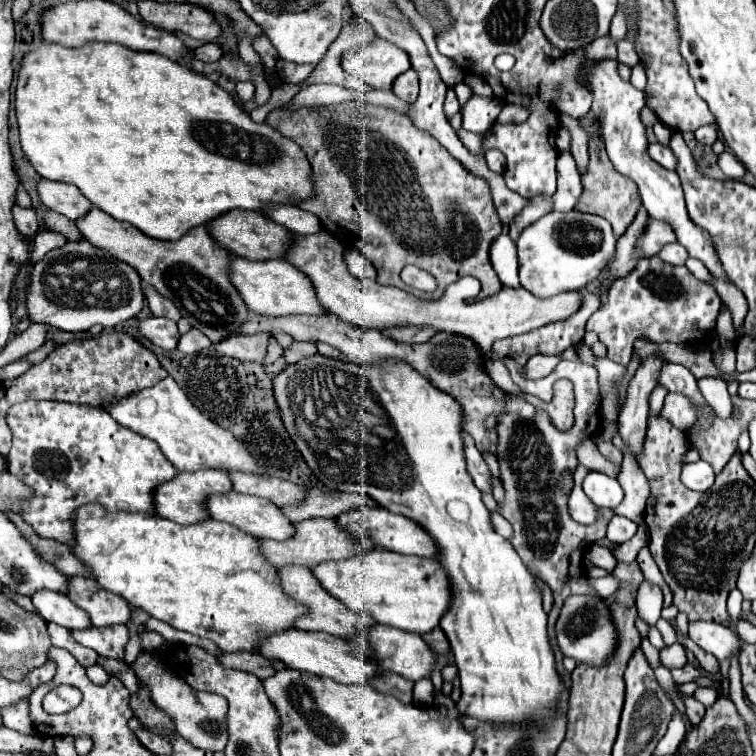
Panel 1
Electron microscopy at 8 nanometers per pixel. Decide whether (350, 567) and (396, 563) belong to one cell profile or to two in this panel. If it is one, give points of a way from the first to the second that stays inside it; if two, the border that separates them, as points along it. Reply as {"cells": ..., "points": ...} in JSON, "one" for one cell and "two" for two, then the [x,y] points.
{"cells":"one","points":[[356,567]]}

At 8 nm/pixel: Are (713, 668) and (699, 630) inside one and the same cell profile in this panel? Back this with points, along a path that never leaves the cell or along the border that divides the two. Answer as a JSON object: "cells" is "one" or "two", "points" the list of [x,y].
{"cells":"two","points":[[689,638],[697,646],[703,648],[705,652],[713,654],[720,662]]}

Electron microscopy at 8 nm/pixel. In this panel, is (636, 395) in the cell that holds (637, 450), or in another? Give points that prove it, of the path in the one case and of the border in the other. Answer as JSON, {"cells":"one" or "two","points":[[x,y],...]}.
{"cells":"one","points":[[635,439],[630,421]]}

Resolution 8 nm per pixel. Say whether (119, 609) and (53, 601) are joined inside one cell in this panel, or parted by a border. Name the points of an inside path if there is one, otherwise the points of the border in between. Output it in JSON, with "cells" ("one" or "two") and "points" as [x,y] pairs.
{"cells":"two","points":[[66,593],[67,598],[73,604],[76,604],[89,615],[92,625]]}

